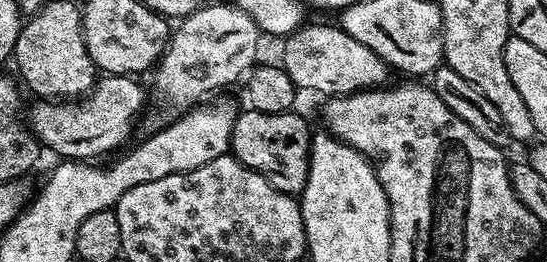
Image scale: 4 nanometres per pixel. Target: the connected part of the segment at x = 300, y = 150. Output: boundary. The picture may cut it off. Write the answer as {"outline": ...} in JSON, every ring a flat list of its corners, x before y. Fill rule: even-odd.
{"outline":[[252,109,240,110,235,116,233,133,231,134,230,154,240,159,249,169,261,173,269,185,287,195,298,196,305,189,305,181,309,173,309,157,311,156,312,128,307,128,307,123,301,116,295,115,294,110,273,113,257,112]]}

